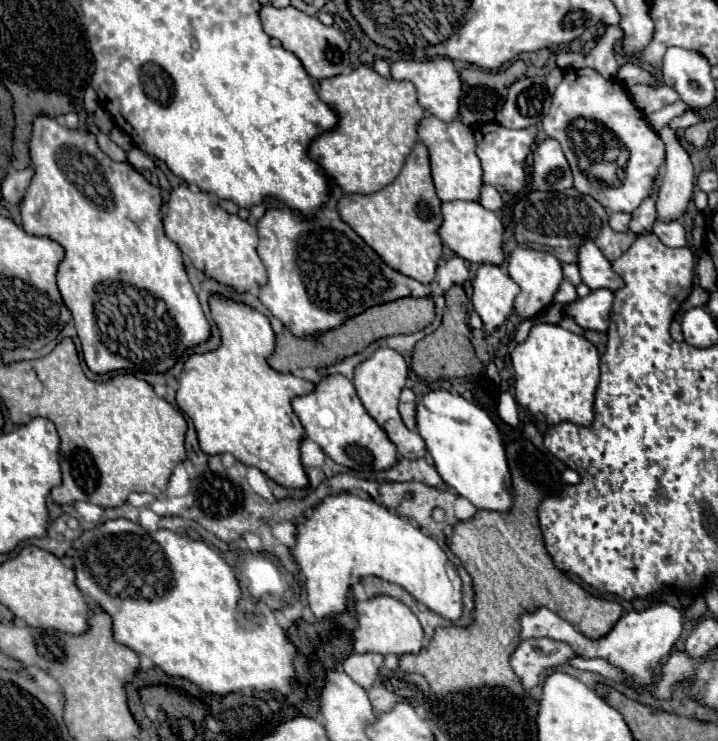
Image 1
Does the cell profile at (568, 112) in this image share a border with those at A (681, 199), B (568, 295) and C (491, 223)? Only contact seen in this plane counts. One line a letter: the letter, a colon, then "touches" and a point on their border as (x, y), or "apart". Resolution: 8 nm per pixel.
A: touches (664, 160)
B: apart
C: apart

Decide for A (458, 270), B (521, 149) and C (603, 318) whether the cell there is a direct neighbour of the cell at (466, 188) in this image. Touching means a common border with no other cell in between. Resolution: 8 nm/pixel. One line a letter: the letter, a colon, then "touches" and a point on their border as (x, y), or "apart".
A: apart
B: touches (477, 156)
C: apart

